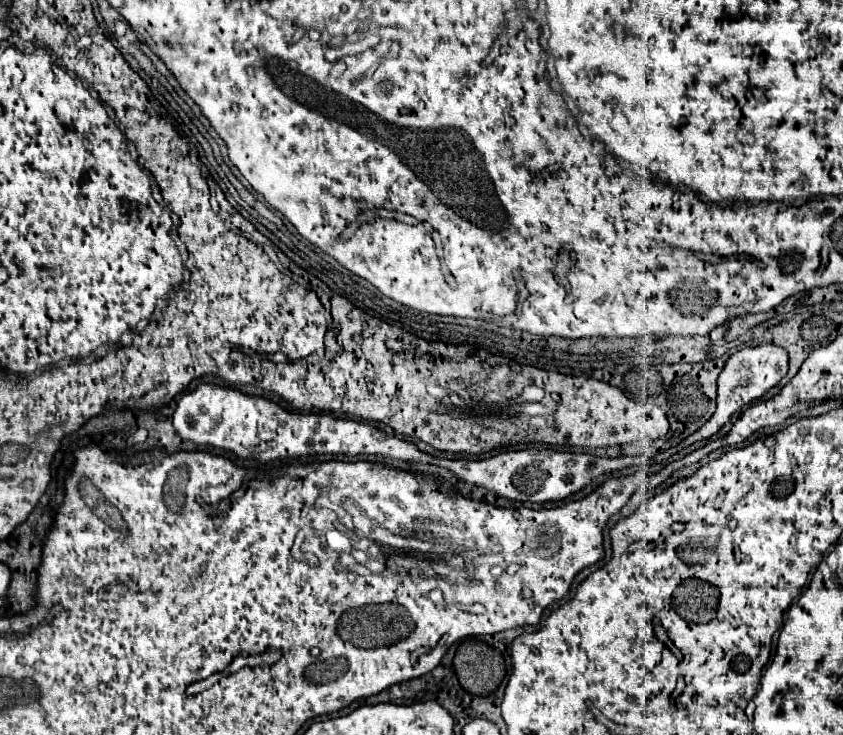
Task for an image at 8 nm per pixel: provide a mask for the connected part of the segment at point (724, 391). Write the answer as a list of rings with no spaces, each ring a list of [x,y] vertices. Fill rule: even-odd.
[[[778,345],[746,347],[746,349],[730,355],[722,373],[718,375],[718,381],[716,381],[716,385],[718,385],[718,407],[716,407],[714,415],[696,433],[692,433],[688,439],[684,439],[680,445],[676,445],[676,451],[680,451],[682,447],[688,447],[688,445],[694,445],[698,441],[710,439],[730,419],[730,415],[734,411],[738,411],[742,405],[748,405],[748,403],[756,401],[766,391],[770,391],[774,385],[778,385],[780,379],[786,375],[786,371],[788,371],[788,353]]]

